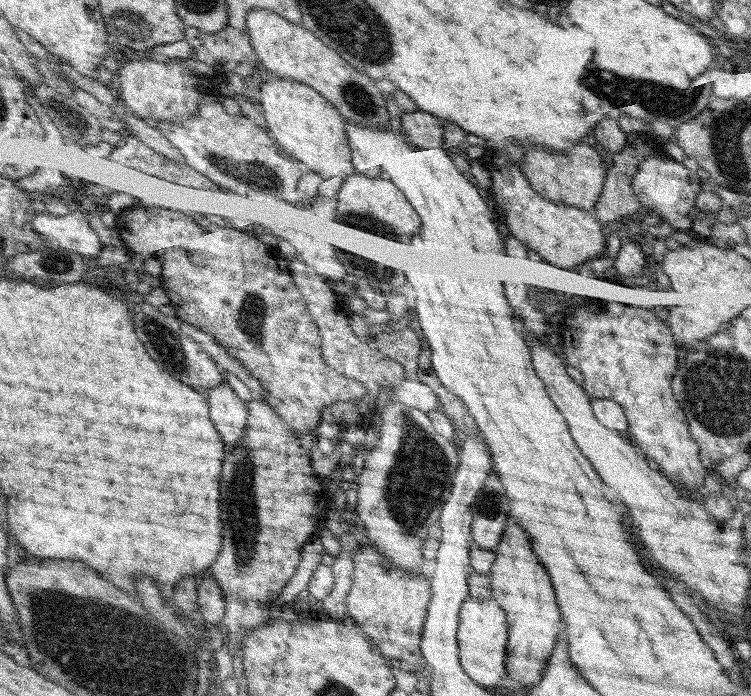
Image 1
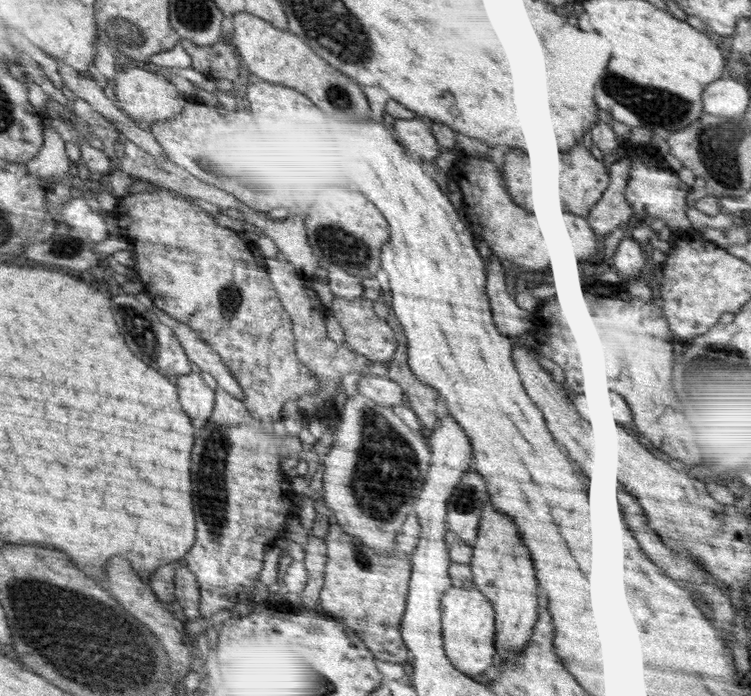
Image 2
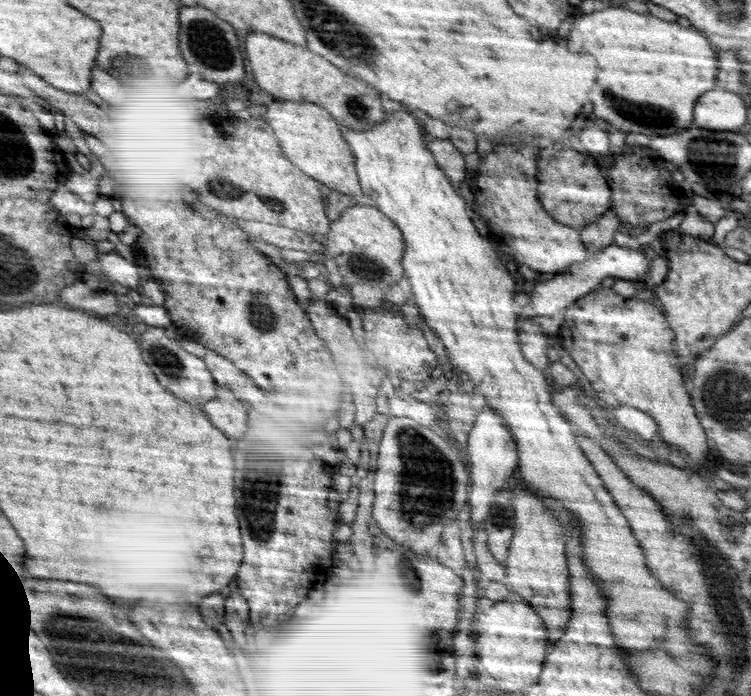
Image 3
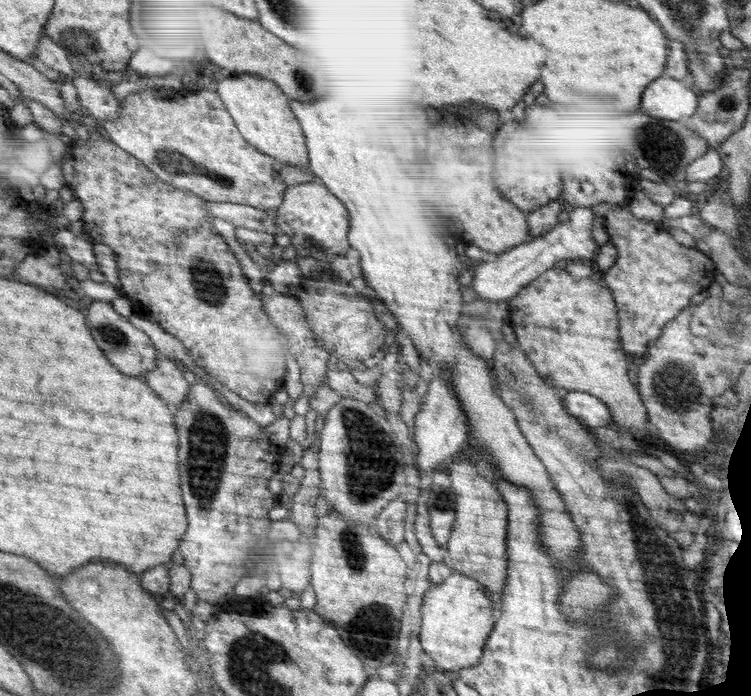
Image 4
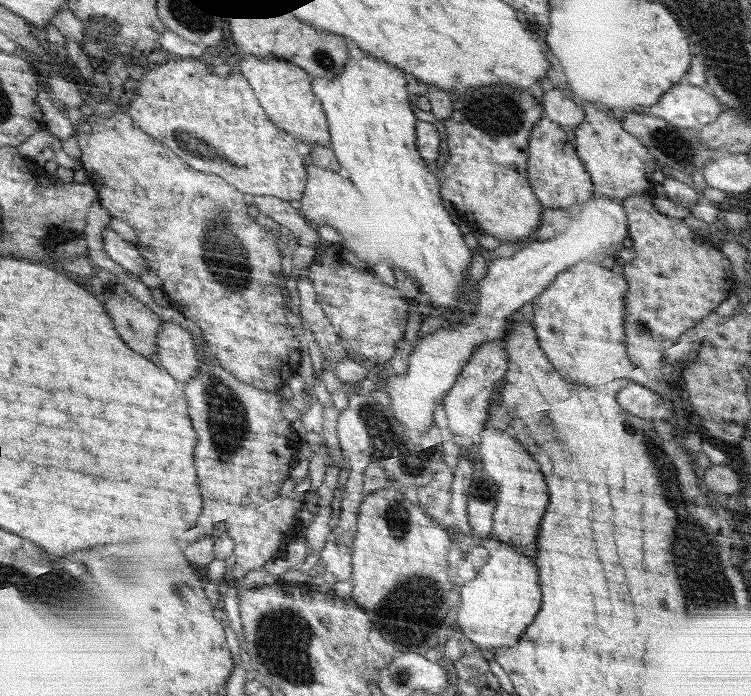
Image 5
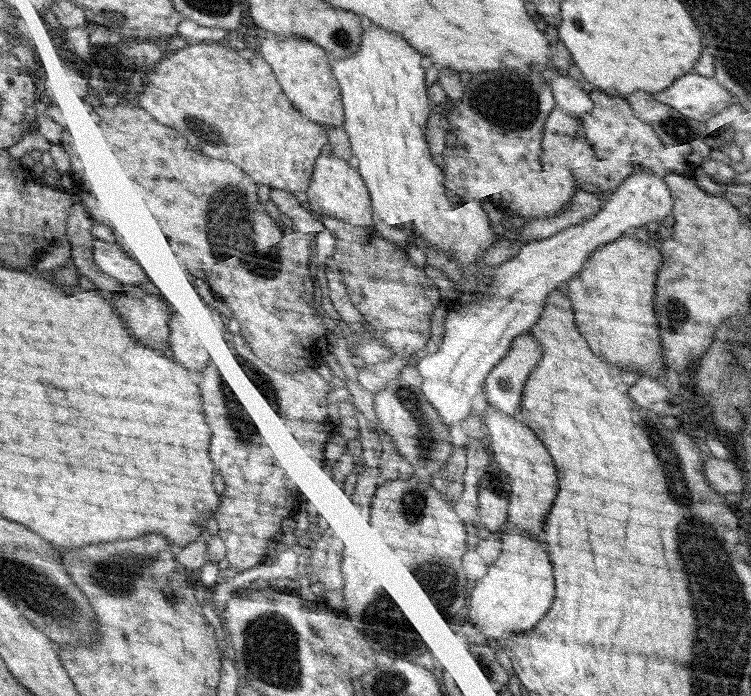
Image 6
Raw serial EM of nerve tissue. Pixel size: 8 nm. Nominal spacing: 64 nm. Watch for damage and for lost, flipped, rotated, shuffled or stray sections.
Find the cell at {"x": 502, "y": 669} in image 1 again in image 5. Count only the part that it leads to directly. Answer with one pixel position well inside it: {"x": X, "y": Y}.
{"x": 495, "y": 610}

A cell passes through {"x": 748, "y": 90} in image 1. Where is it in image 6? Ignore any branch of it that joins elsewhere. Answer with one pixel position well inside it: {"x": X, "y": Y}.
{"x": 698, "y": 98}

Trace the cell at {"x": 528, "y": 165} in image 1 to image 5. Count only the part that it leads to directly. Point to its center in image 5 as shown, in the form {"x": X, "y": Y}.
{"x": 560, "y": 179}

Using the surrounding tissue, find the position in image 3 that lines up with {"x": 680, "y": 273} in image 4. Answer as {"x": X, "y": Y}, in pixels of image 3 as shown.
{"x": 731, "y": 284}

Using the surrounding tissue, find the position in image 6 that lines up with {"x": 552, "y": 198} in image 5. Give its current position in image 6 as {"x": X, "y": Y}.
{"x": 589, "y": 182}

